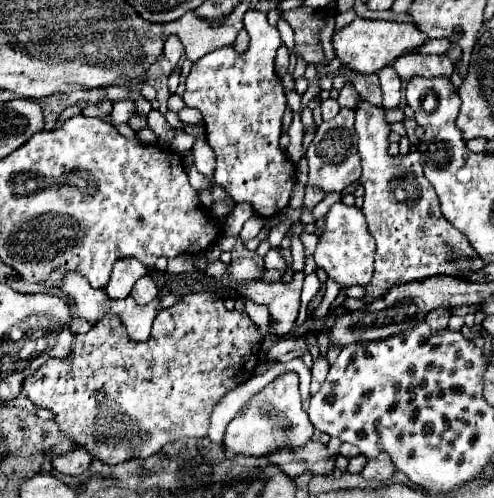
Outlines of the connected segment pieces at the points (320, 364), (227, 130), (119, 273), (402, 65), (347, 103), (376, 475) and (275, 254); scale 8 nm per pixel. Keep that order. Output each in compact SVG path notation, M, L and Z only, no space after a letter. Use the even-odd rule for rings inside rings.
M318 356L318 358L314 360L314 364L312 364L312 384L310 384L310 392L312 392L312 394L314 394L316 388L320 388L322 382L326 380L328 368L330 368L330 364L328 364L326 356Z
M248 10L244 14L244 28L250 34L246 54L236 54L234 46L226 46L194 62L182 98L186 106L198 108L204 116L206 140L216 154L214 184L224 188L236 203L252 204L256 214L270 218L284 210L290 200L292 172L296 182L296 168L292 170L292 162L278 146L286 96L274 72L274 56L282 40L278 28L272 26L260 10ZM246 138L248 154L246 148L242 148Z
M134 258L118 260L114 264L112 278L110 278L108 286L104 288L104 292L114 300L122 300L122 298L126 298L130 294L136 280L140 276L146 276L146 274L148 274L148 268L144 264L140 264L138 260L134 260Z
M404 54L394 62L394 70L402 80L412 80L414 76L450 78L454 72L454 62L448 56L432 56L432 54Z
M347 83L340 90L337 101L340 108L354 109L359 102L359 95L354 87L350 83Z
M382 452L380 456L366 462L362 476L364 476L364 480L372 480L372 482L388 482L394 472L396 472L396 468L392 464L392 458Z
M272 248L272 250L264 256L264 268L266 268L266 270L288 269L288 264L278 248Z

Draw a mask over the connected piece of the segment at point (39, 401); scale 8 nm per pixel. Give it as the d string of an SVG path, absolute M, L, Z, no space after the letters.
M186 294L170 308L158 312L152 334L144 342L132 340L116 314L106 314L90 332L76 336L70 358L50 358L32 376L28 376L24 392L32 404L54 412L60 432L106 464L148 458L160 452L168 442L190 436L206 436L212 406L222 398L222 394L248 380L260 362L258 352L262 336L258 334L256 324L248 318L248 314L236 310L226 310L228 314L224 318L224 310L224 298L218 294Z

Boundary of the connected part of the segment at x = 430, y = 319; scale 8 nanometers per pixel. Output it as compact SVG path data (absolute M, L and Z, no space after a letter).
M440 306L440 308L432 310L432 312L428 312L428 316L426 316L426 322L430 324L432 332L438 332L438 330L444 330L444 328L448 326L448 320L450 320L450 316L452 316L452 308L450 308L450 306L448 306L448 308Z

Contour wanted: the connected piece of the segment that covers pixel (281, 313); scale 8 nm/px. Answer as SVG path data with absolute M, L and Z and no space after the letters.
M294 274L290 284L266 284L252 282L246 298L256 304L264 304L270 310L270 320L274 322L274 336L284 338L292 332L300 308L300 290L304 274Z

